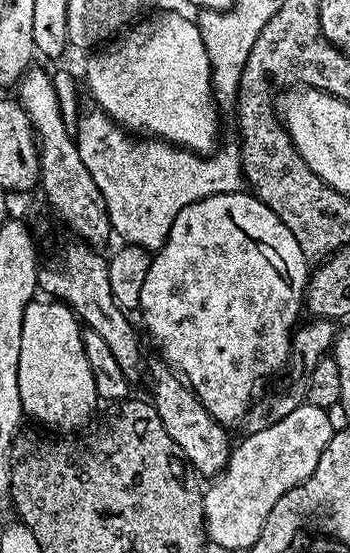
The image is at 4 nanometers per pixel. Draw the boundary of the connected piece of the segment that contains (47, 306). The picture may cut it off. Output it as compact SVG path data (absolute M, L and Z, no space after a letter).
M34 299L23 315L23 340L19 342L21 412L41 425L50 425L53 431L84 430L93 408L99 405L95 379L84 354L82 330L76 313L56 299Z

